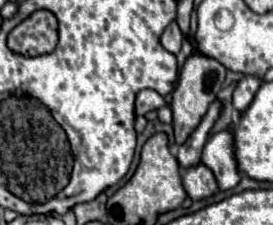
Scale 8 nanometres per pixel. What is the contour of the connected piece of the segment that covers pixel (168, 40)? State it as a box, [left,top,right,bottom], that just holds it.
[161,22,183,54]

